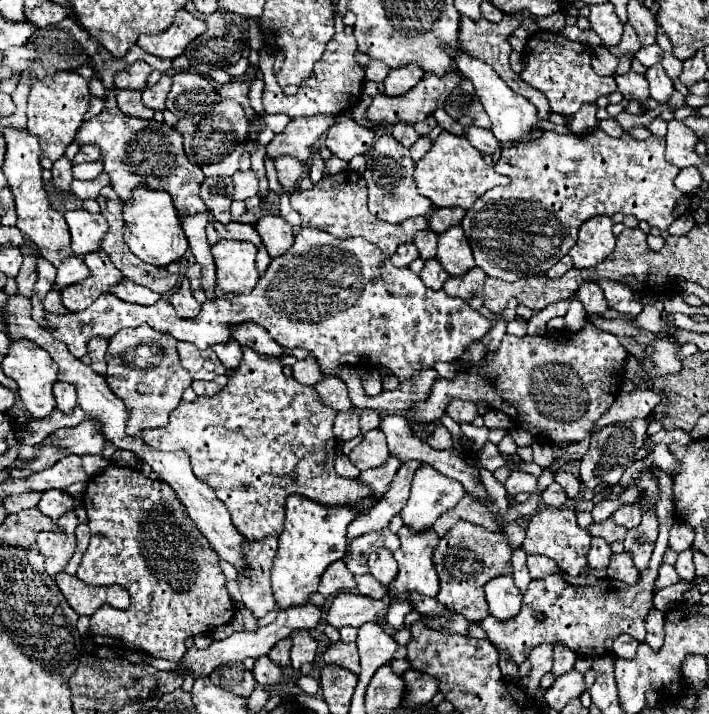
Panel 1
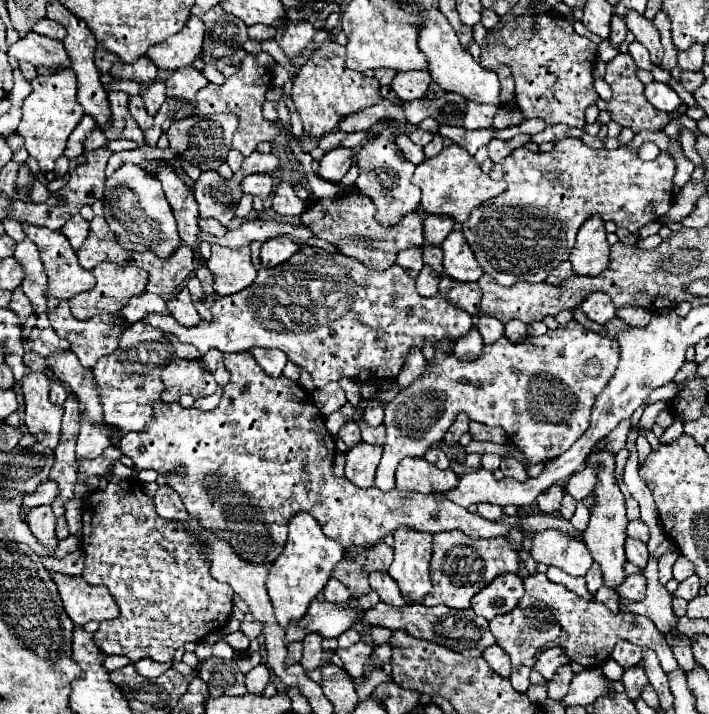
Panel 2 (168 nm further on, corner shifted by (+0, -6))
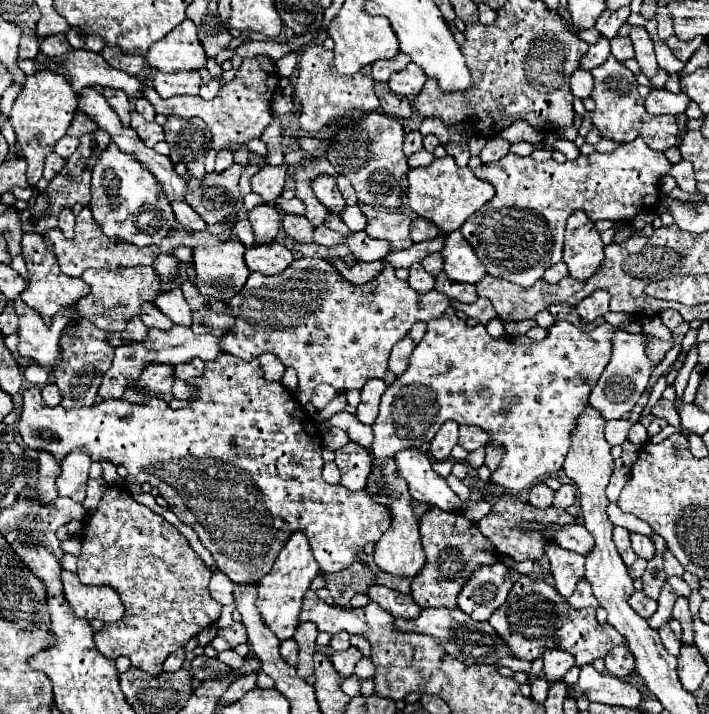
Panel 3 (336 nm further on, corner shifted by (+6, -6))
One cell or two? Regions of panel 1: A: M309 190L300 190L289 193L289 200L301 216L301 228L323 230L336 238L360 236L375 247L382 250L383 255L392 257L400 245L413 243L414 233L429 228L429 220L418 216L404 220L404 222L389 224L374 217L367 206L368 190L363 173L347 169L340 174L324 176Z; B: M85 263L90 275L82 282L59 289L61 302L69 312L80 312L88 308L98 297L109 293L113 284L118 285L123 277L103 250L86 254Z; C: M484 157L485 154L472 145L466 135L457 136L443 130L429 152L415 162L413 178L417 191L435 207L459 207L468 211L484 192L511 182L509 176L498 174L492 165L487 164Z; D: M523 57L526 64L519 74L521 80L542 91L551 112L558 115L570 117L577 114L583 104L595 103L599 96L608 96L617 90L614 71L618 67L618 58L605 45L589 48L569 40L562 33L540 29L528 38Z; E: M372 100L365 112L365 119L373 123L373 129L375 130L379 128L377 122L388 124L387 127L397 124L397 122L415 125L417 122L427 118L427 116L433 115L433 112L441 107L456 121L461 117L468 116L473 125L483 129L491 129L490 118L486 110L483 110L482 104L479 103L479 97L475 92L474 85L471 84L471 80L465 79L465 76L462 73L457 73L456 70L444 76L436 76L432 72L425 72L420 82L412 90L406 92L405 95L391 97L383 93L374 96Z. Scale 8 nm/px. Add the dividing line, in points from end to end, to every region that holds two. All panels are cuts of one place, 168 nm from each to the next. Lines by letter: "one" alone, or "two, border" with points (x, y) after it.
A: one
B: one
C: one
D: two, border (591, 48), (591, 67), (599, 75), (613, 76)
E: two, border (465, 79), (449, 94), (443, 106)

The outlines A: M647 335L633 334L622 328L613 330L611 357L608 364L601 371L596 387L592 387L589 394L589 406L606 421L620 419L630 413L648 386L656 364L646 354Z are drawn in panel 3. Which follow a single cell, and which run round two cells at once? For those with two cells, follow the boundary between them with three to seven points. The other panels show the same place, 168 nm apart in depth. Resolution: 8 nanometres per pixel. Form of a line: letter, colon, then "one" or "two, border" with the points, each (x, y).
A: one

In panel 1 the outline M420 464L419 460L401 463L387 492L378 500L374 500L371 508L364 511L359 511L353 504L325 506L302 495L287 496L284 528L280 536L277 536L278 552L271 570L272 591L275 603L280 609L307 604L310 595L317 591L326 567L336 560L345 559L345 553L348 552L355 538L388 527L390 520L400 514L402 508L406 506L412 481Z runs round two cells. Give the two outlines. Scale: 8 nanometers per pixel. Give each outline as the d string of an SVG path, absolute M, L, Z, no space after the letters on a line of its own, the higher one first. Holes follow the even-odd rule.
M419 460L401 463L389 488L387 488L387 492L378 500L374 500L371 508L357 513L356 518L347 526L346 547L348 550L355 538L366 533L383 530L388 527L392 518L400 514L410 497L412 481L420 464Z
M302 495L287 496L284 528L277 536L278 552L271 570L272 591L280 609L307 604L310 595L317 591L326 567L336 560L345 559L345 553L348 552L347 526L357 513L359 510L353 504L325 506Z

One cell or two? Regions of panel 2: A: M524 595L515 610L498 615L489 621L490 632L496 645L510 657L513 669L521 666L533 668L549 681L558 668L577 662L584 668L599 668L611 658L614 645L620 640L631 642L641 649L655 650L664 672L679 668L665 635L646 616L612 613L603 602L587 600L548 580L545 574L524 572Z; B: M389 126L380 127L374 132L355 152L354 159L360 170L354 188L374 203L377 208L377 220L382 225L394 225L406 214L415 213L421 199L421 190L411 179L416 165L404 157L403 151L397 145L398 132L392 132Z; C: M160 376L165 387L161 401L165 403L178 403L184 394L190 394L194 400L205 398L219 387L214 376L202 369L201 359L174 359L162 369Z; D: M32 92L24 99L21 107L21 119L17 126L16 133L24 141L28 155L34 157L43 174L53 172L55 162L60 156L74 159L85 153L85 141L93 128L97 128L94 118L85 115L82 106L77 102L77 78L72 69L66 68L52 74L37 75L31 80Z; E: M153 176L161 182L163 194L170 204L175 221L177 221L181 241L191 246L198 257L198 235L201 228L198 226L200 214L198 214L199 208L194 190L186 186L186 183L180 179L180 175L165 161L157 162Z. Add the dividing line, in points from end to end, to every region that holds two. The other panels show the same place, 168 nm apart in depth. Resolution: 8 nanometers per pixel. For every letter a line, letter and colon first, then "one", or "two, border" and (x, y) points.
A: two, border (571, 661), (559, 646), (553, 646), (546, 648), (537, 657), (533, 667)
B: one
C: one
D: two, border (84, 114), (65, 141), (63, 154)
E: one

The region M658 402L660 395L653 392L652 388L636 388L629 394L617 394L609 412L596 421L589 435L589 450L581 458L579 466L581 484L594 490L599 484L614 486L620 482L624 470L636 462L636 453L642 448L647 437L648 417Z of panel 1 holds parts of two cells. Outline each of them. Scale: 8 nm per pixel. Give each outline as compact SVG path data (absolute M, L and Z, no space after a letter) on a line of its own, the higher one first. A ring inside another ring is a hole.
M636 388L629 394L620 392L609 412L603 414L601 419L596 421L593 431L607 424L630 420L631 418L648 418L658 402L660 402L660 395L653 392L652 388Z
M631 418L607 424L592 431L589 435L589 450L580 460L579 479L581 484L590 490L594 490L599 484L607 486L618 484L624 470L636 462L636 453L644 445L648 426L649 418Z

